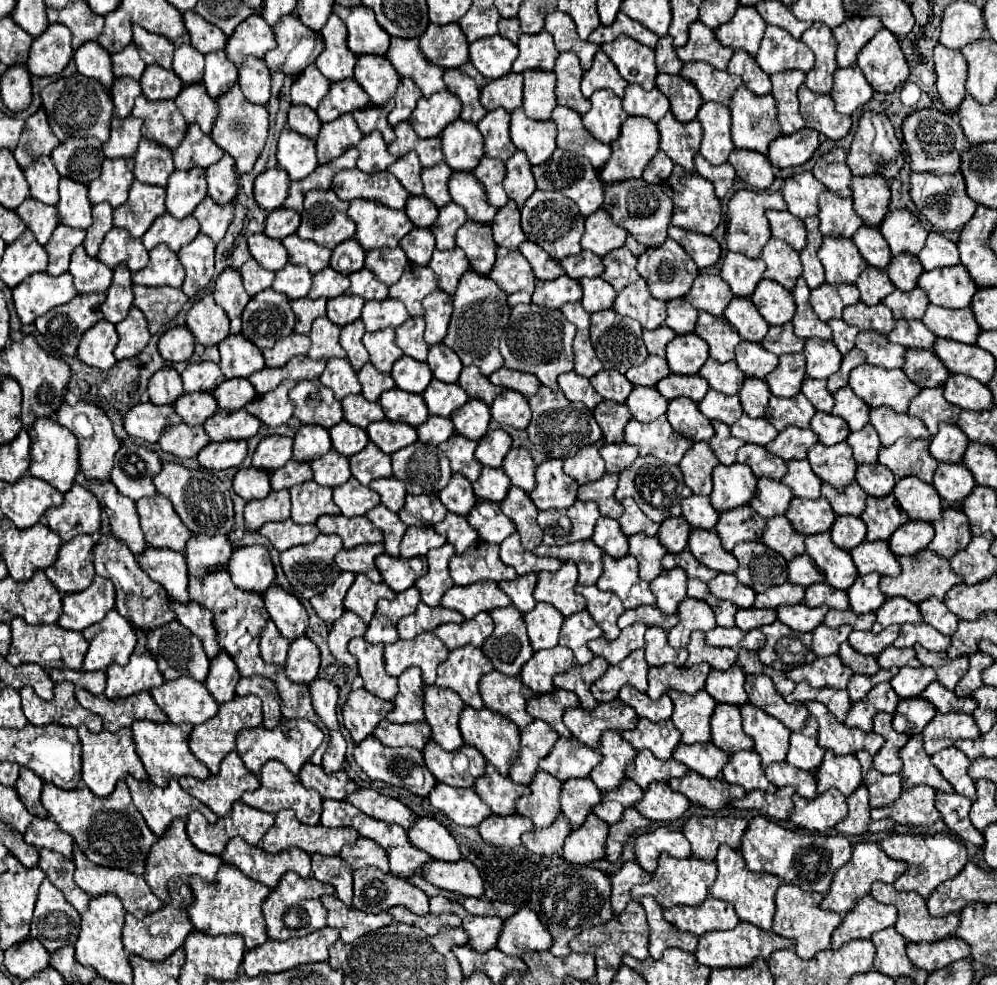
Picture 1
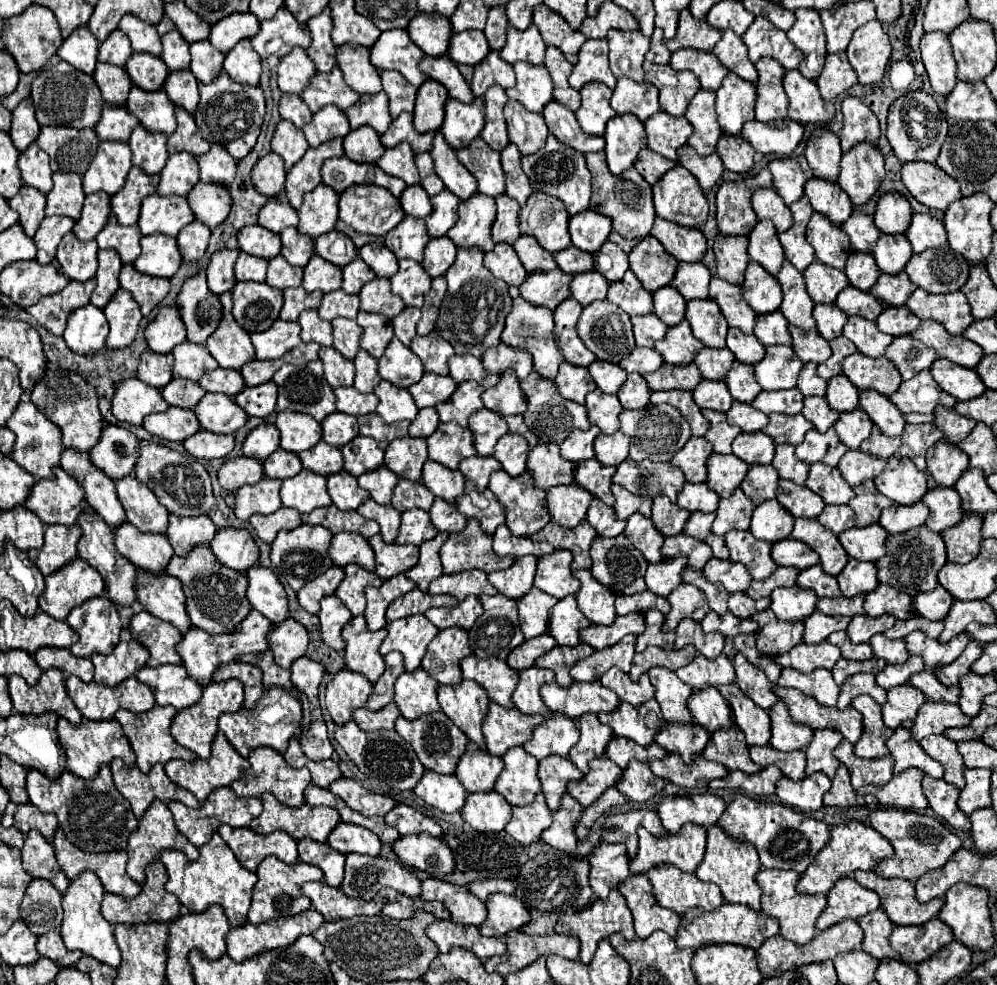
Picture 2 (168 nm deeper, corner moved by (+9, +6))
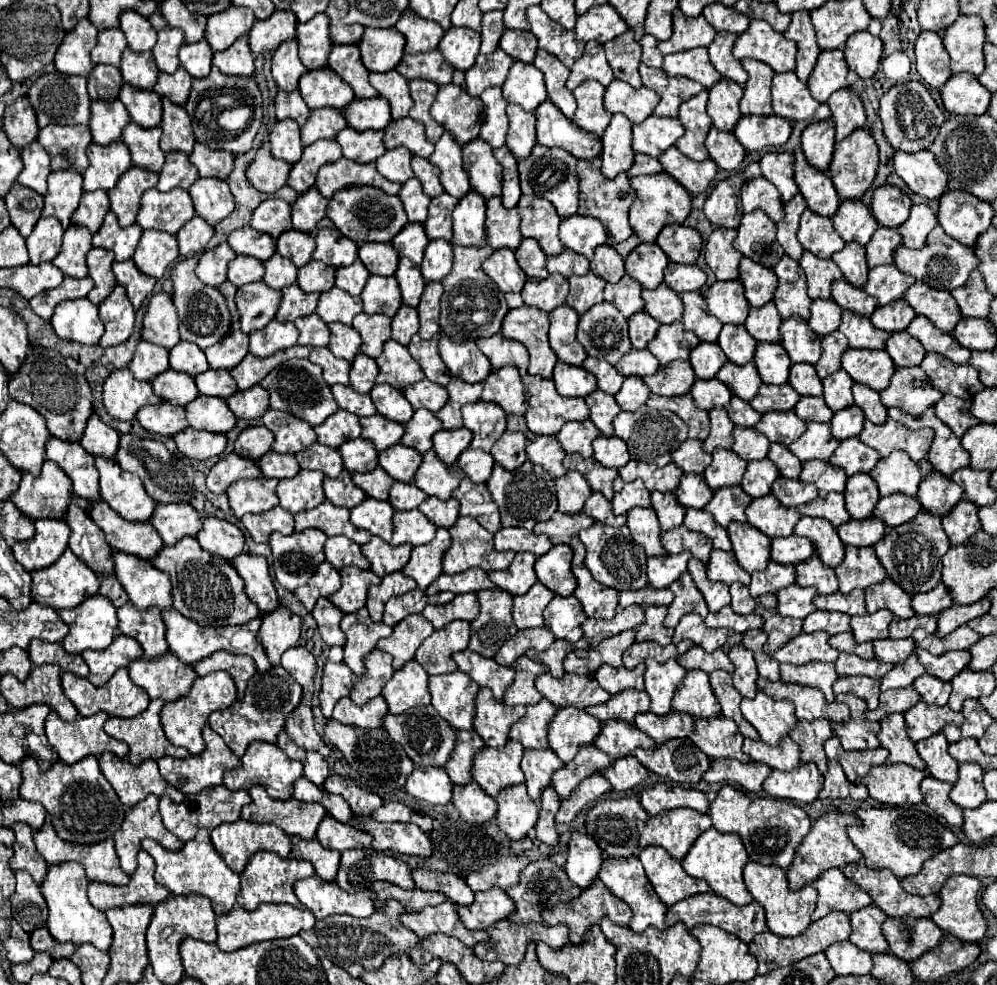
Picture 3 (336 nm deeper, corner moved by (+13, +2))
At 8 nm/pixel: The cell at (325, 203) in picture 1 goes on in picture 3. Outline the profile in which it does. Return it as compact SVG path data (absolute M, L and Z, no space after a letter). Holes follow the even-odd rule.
M316 187L298 195L292 205L292 225L302 233L312 233L318 221L326 215L326 203L328 199L322 197Z

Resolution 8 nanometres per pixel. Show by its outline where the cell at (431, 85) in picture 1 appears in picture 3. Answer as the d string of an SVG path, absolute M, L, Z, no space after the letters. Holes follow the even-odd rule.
M366 27L358 43L362 63L366 65L368 71L386 73L400 63L400 57L404 55L404 43L406 43L404 35L394 27L392 29Z

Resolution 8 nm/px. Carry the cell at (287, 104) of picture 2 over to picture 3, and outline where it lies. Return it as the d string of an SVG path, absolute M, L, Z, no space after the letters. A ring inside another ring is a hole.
M278 91L274 105L276 105L276 117L278 119L292 117L292 119L298 121L298 125L304 125L304 121L308 119L308 113L310 113L308 105L304 103L304 99L300 97L298 91L294 91L294 93Z

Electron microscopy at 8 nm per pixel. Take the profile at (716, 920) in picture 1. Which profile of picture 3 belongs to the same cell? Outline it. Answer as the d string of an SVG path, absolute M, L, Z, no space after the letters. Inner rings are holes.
M650 845L640 851L638 859L642 861L646 875L654 885L654 891L666 905L674 905L676 901L710 889L706 881L684 873L680 861L668 855L668 851L664 851L662 847Z

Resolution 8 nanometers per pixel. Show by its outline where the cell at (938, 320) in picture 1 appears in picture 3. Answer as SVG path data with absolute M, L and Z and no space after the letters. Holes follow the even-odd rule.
M916 281L904 295L910 307L918 313L928 317L938 329L952 333L956 323L962 319L962 313L956 301L950 297L948 291L936 291L924 281Z

